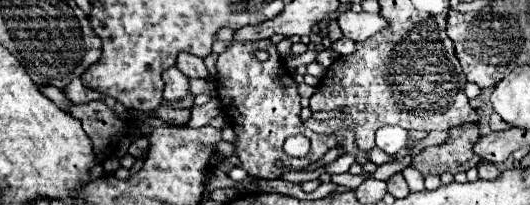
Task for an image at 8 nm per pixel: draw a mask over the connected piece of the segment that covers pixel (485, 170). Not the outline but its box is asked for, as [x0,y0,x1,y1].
[479,163,501,181]

